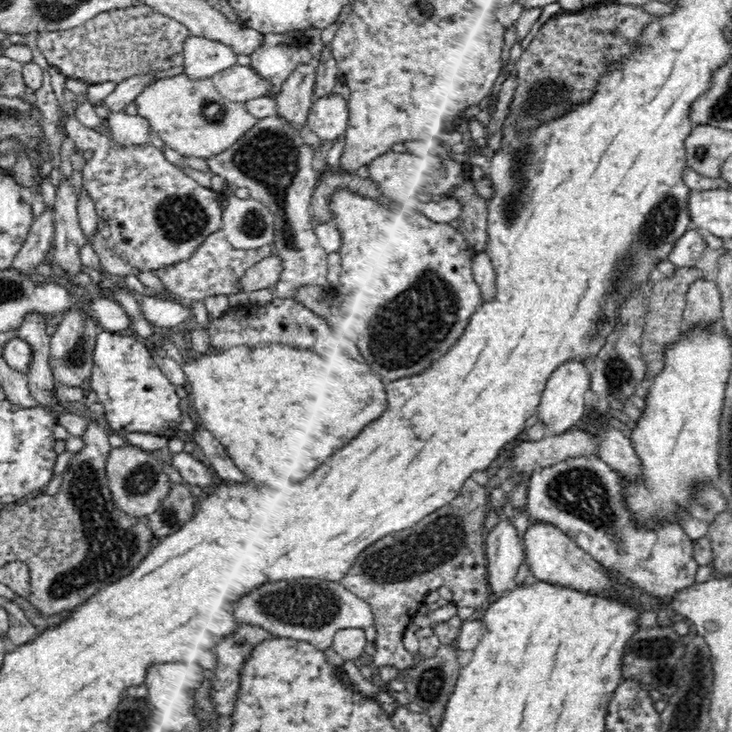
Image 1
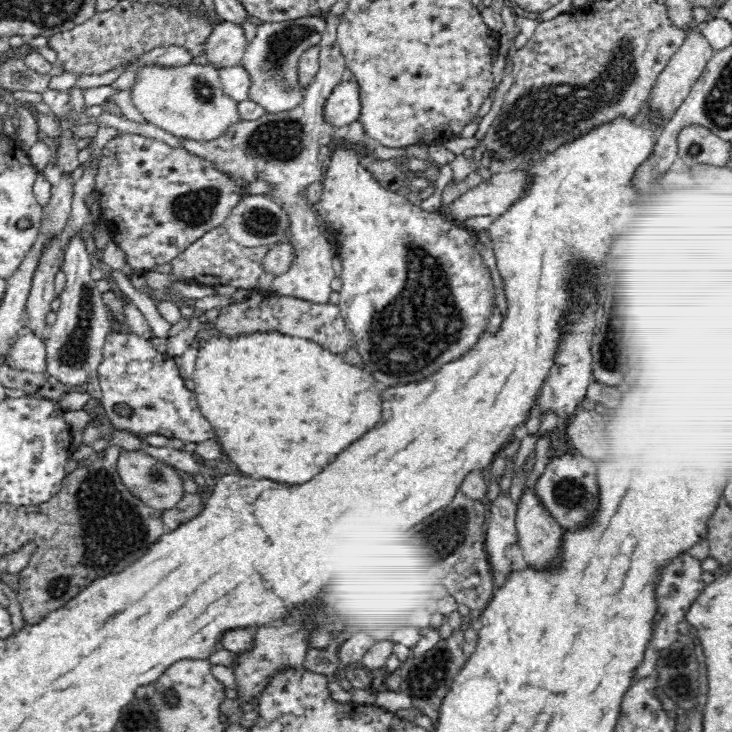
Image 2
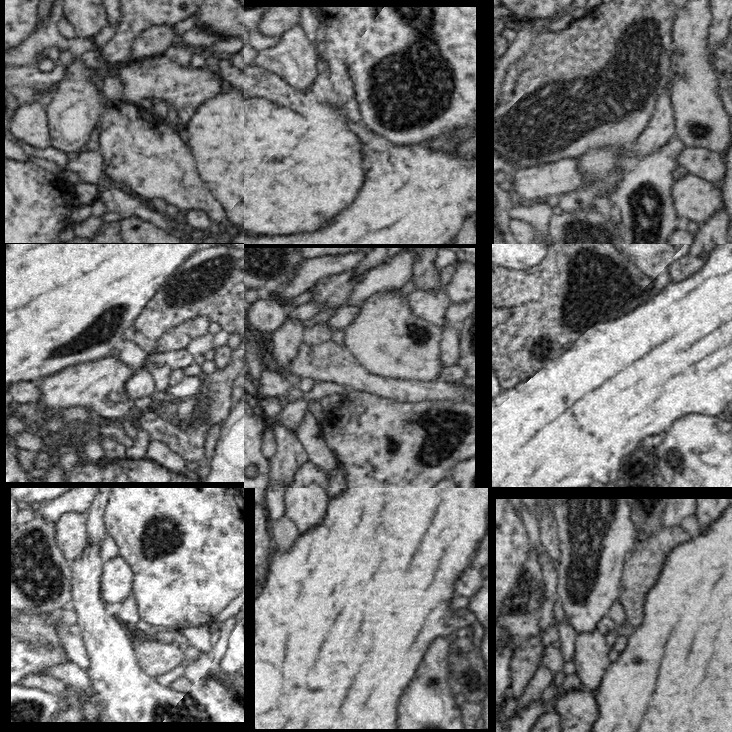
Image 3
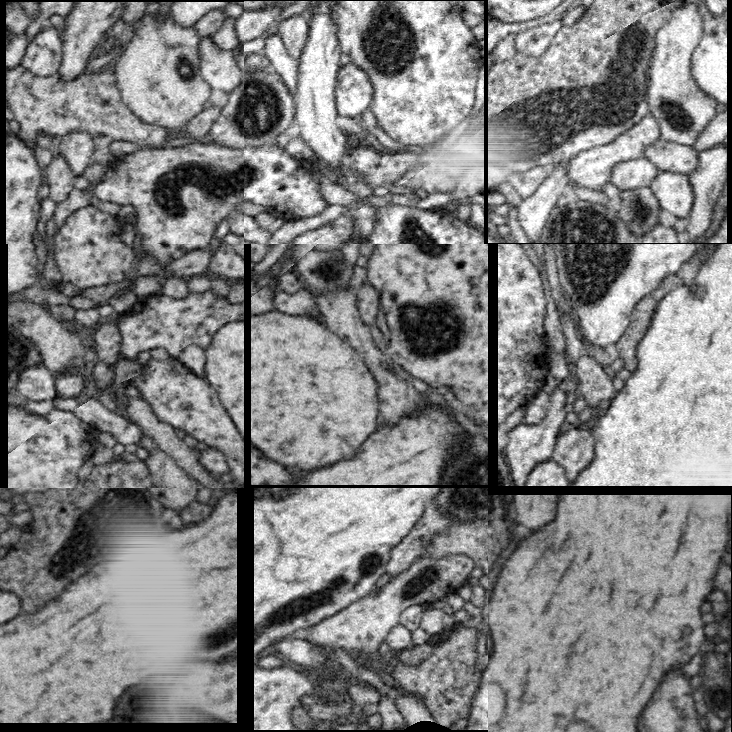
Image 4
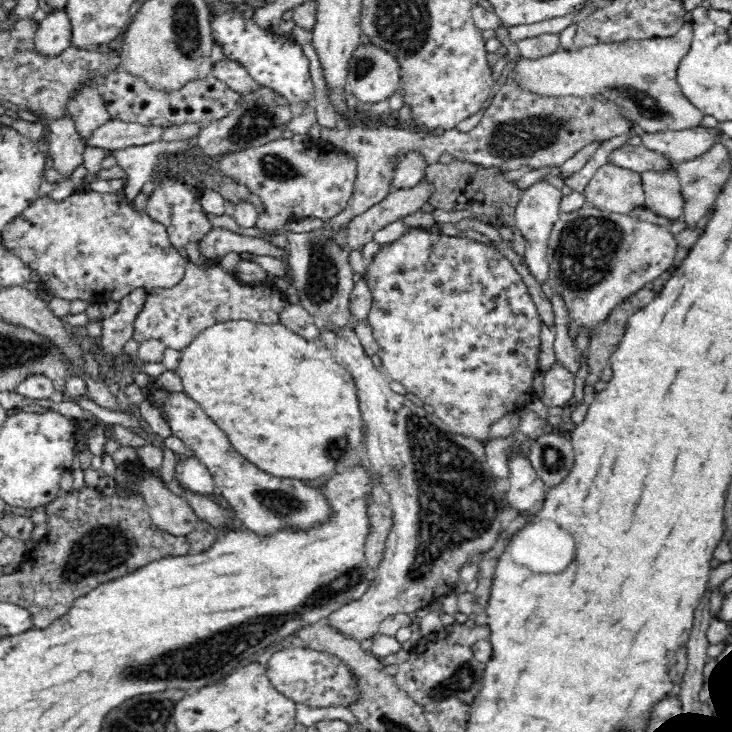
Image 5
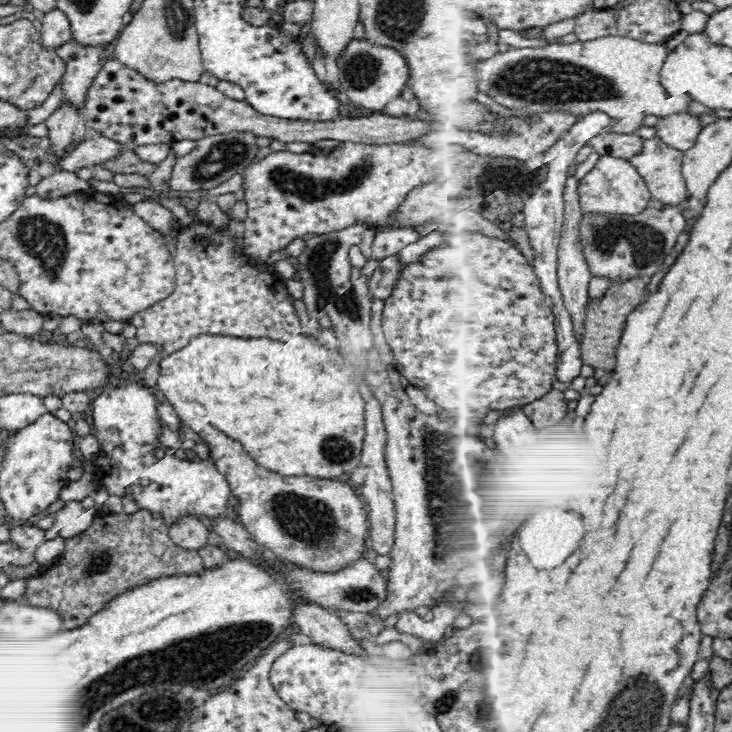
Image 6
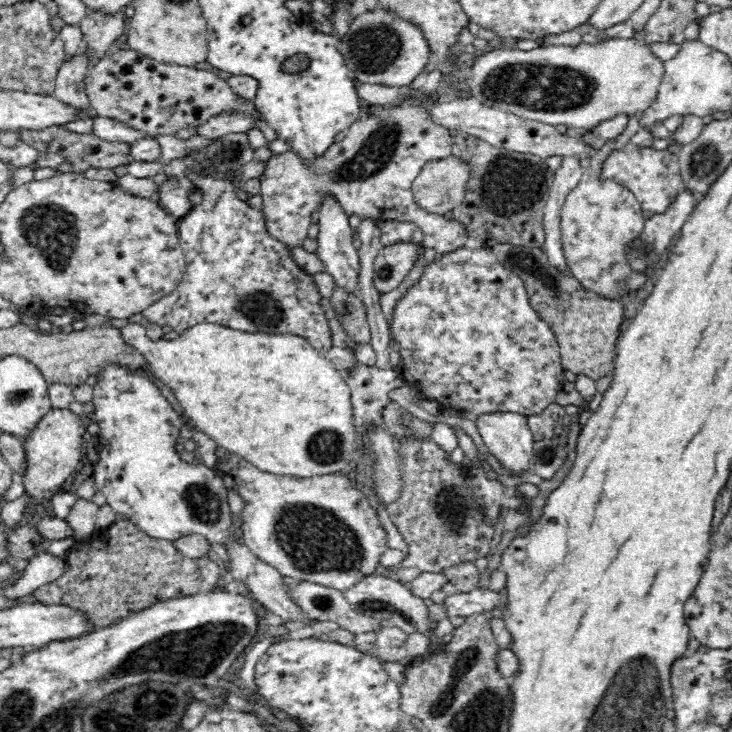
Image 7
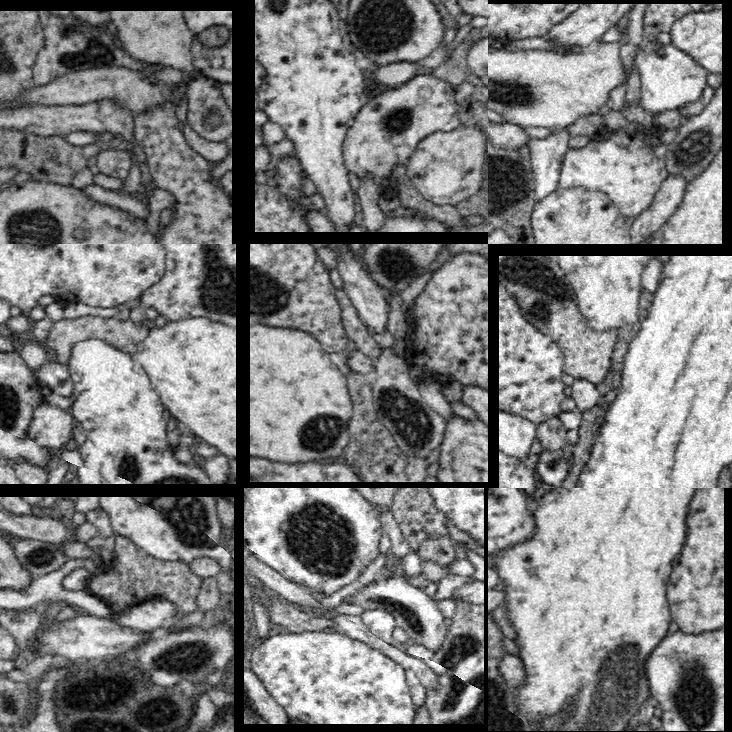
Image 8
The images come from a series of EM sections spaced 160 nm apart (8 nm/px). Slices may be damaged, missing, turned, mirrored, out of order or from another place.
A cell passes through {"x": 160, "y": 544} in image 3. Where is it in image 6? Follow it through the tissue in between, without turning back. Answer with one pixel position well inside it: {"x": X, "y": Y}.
{"x": 407, "y": 3}

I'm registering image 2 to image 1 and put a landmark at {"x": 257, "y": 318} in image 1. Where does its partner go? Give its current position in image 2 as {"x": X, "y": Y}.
{"x": 260, "y": 312}

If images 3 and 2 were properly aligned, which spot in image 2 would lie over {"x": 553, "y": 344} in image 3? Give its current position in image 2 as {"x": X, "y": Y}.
{"x": 69, "y": 582}

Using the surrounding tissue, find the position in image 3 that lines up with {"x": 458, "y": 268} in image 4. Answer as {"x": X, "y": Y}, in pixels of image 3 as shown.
{"x": 437, "y": 32}

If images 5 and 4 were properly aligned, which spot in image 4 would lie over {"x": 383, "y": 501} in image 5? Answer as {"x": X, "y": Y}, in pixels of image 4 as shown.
{"x": 402, "y": 493}

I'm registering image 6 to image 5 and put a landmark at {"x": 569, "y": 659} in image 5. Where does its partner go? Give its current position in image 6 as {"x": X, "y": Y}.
{"x": 576, "y": 648}

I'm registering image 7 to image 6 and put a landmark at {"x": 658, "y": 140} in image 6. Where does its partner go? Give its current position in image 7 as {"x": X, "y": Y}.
{"x": 651, "y": 151}

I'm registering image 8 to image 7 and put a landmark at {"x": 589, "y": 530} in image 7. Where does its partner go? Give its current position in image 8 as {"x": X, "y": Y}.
{"x": 572, "y": 524}

